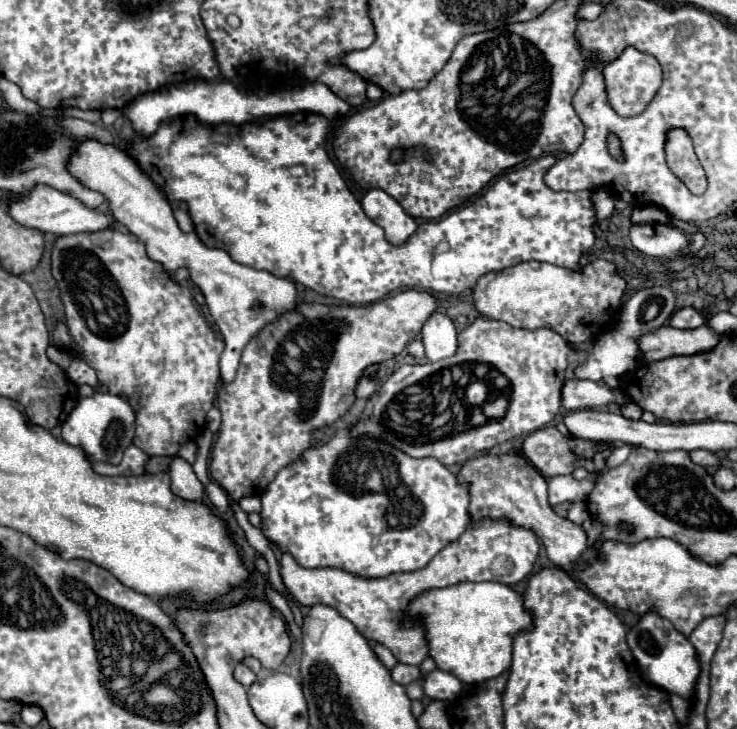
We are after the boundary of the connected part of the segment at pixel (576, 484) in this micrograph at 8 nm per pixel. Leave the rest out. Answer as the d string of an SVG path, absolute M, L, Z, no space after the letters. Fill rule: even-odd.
M553 476L547 480L549 484L549 504L561 504L561 502L583 502L587 494L591 492L595 478L589 476L587 480L575 480L573 476Z

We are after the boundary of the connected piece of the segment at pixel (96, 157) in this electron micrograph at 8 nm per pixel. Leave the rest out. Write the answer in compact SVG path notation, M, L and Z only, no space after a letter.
M85 138L83 142L77 144L77 148L73 150L73 154L69 156L67 160L67 170L89 190L95 190L95 192L101 192L105 196L105 200L109 202L109 208L111 208L111 214L113 218L125 226L131 234L135 234L139 240L145 242L145 248L147 248L147 256L159 264L163 264L163 268L167 272L177 272L179 268L187 268L189 274L191 274L191 280L201 288L201 292L205 294L207 298L207 306L209 306L209 312L211 312L211 318L215 320L215 324L219 326L221 334L223 334L223 342L225 342L225 350L221 354L221 378L223 382L229 382L233 380L235 376L235 370L239 366L239 358L241 358L241 352L243 348L247 346L249 340L253 340L255 336L259 336L259 332L271 322L277 322L283 314L291 312L297 308L297 288L291 280L287 278L279 278L279 276L273 276L271 272L265 272L265 270L255 270L251 266L245 266L245 264L239 264L239 262L233 262L229 258L227 252L223 250L217 250L217 248L205 248L205 244L201 244L201 240L197 238L195 232L181 232L175 218L173 218L173 212L171 212L171 206L165 198L165 194L153 184L153 180L143 174L143 170L137 166L137 162L133 158L129 158L129 154L125 154L123 150L115 148L113 144L103 144L99 142L97 138Z

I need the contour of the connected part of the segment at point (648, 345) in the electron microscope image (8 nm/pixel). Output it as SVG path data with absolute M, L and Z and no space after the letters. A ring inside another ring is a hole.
M661 326L639 338L639 352L645 362L655 362L671 356L689 356L711 350L719 340L719 334L707 326L693 330L679 330L673 326Z

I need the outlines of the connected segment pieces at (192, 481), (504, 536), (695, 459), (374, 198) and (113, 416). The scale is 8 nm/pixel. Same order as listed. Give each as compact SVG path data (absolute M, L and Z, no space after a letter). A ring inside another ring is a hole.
M175 458L171 462L169 468L169 476L171 476L171 490L183 498L183 500L191 500L191 502L199 502L203 500L203 484L199 482L199 478L193 472L193 466L181 458Z
M485 520L469 528L459 540L445 546L425 568L415 572L397 572L381 580L369 580L353 576L341 568L303 568L289 552L283 552L281 578L291 596L299 600L301 606L309 608L315 604L327 604L335 608L343 618L355 624L355 628L365 636L365 640L387 646L401 664L419 666L429 654L427 642L423 638L423 628L399 626L399 614L411 598L429 588L445 588L475 580L515 584L533 570L537 554L539 540L533 532L511 526L507 520Z
M691 450L689 452L691 462L699 466L719 466L719 458L707 450Z
M379 188L369 190L363 196L361 206L365 214L385 230L385 238L393 246L405 244L419 228L419 224L409 214L405 214L405 210L397 204L397 200L393 200L387 192Z
M95 394L91 398L81 398L75 410L67 416L61 426L63 440L71 446L81 446L89 462L109 462L119 464L125 452L125 446L133 442L135 434L135 414L129 402L115 394Z

